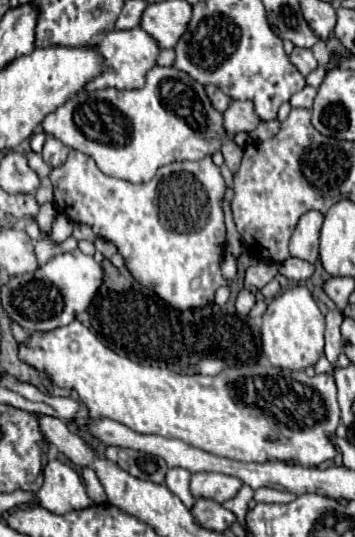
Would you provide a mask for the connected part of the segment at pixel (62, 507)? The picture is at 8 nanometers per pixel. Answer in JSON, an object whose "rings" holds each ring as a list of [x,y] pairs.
{"rings":[[[50,460],[44,468],[44,484],[34,498],[52,514],[66,514],[92,506],[80,476],[74,468],[58,460]]]}

